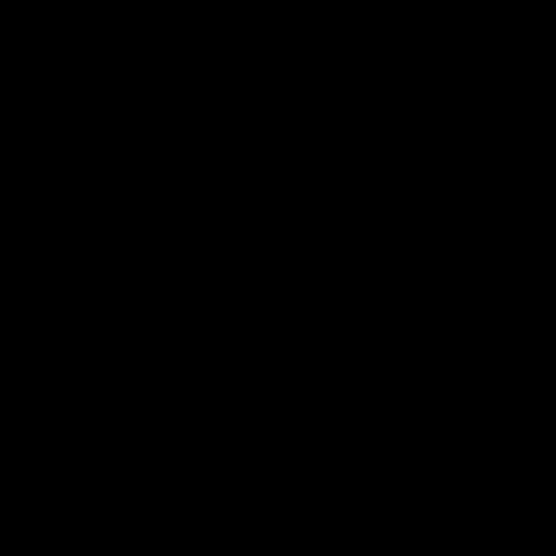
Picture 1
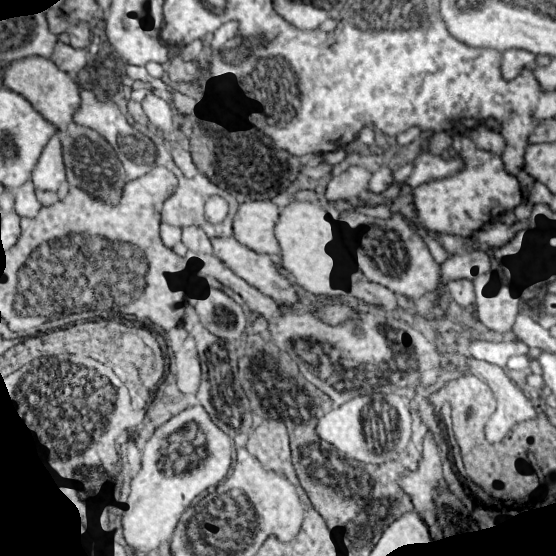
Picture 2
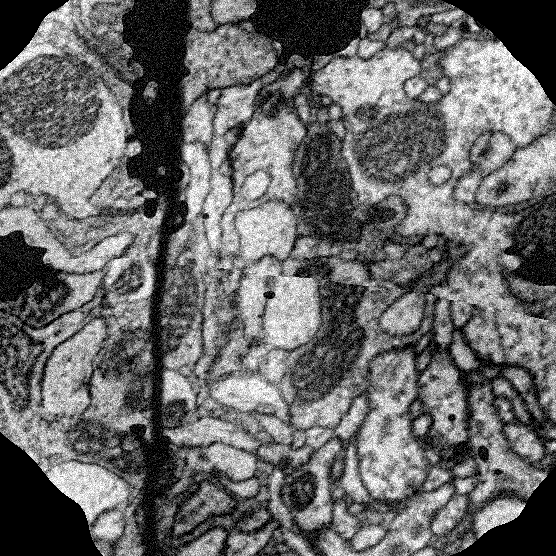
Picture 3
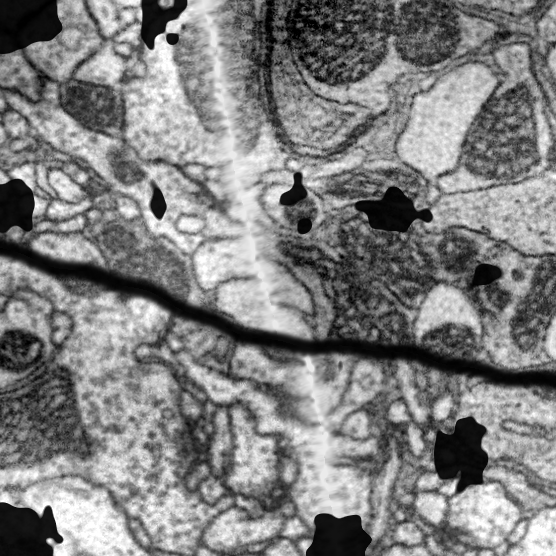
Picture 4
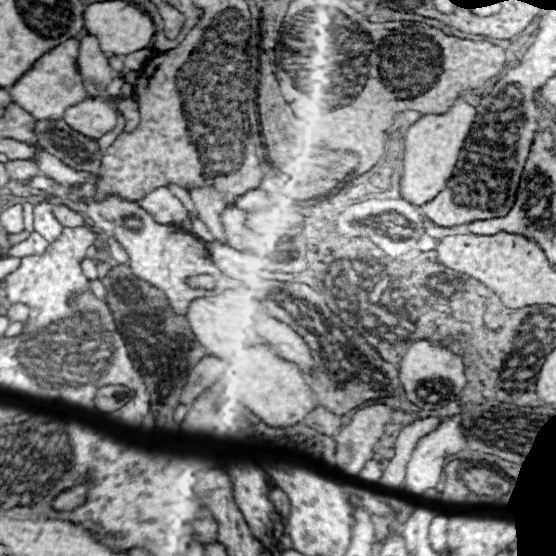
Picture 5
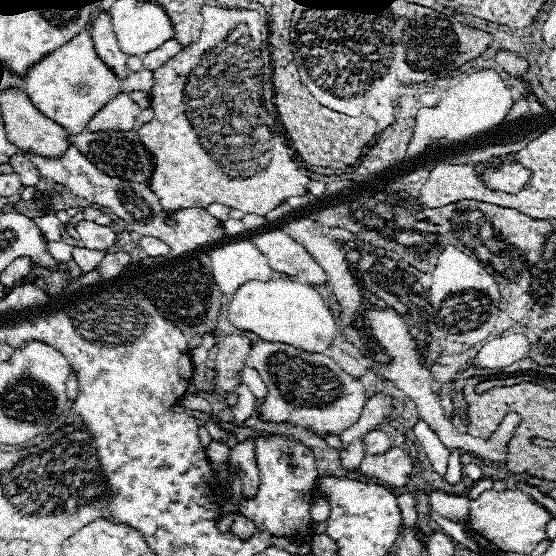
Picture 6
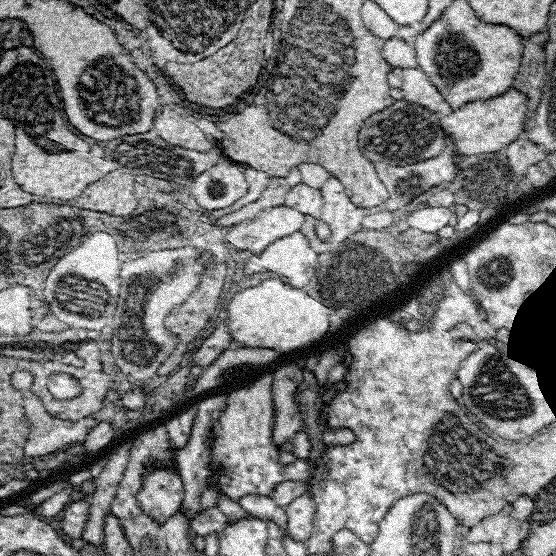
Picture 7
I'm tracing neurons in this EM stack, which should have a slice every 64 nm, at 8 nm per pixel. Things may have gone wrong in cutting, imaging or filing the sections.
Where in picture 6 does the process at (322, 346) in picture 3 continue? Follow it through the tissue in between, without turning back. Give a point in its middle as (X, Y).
(310, 390)

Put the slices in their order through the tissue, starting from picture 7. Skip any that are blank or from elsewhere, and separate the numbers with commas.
7, 2, 6, 4, 5, 3

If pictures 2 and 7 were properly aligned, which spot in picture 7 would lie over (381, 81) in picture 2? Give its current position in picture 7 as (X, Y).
(383, 415)

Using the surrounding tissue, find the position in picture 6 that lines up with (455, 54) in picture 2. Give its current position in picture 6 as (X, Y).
(144, 512)

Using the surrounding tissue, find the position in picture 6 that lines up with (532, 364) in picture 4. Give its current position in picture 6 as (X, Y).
(552, 327)

